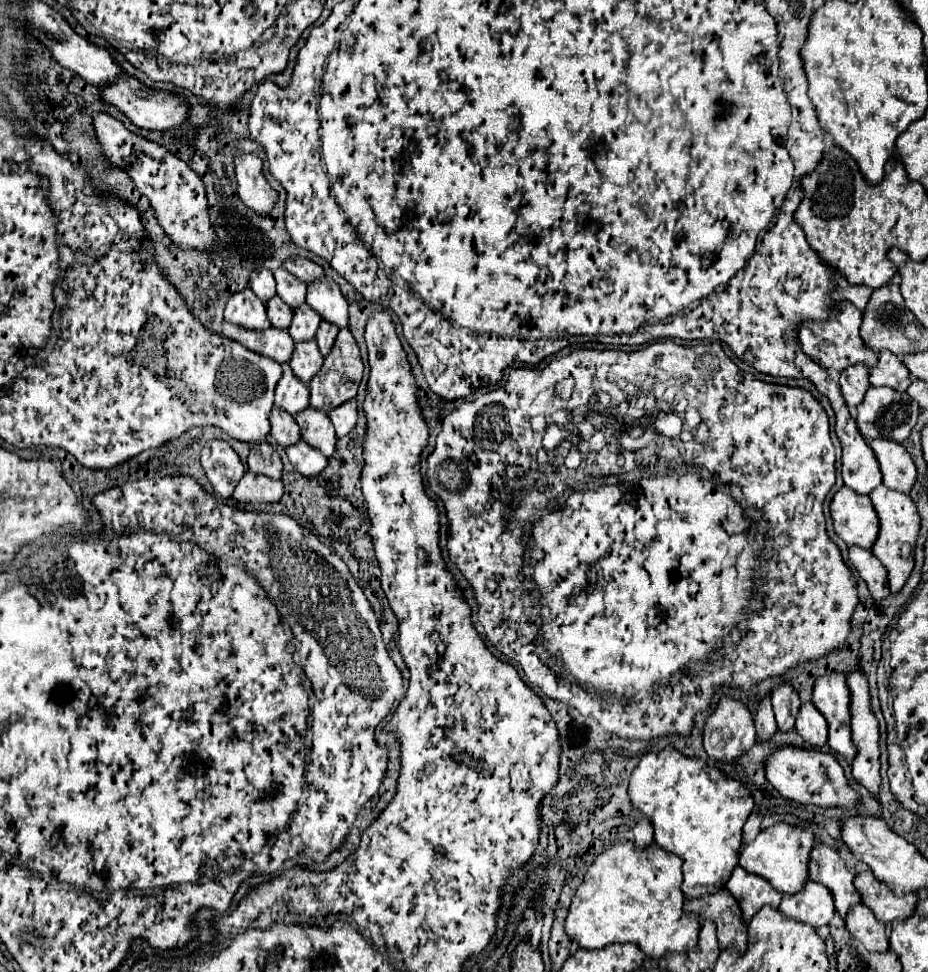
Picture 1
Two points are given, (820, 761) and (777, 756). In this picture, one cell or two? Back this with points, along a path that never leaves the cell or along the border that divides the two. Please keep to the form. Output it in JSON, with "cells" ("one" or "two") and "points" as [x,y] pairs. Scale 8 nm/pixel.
{"cells":"one","points":[[799,759]]}

